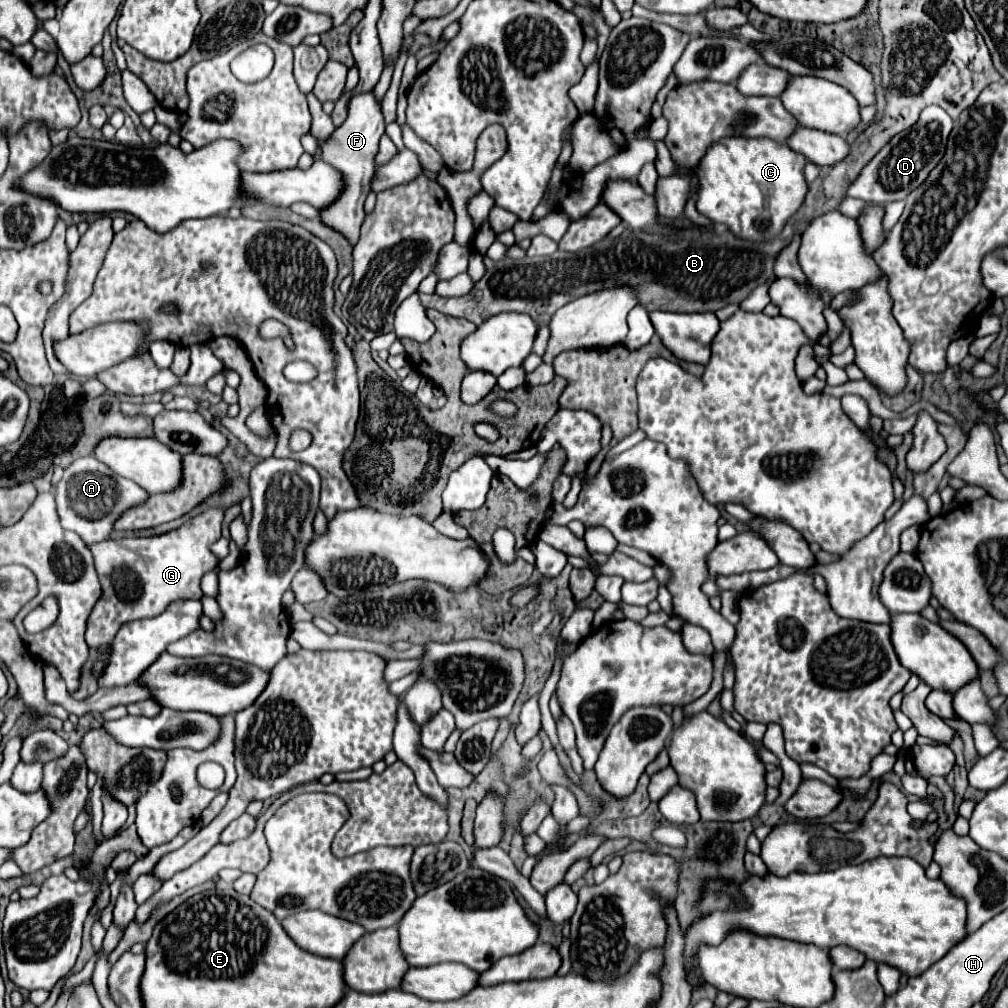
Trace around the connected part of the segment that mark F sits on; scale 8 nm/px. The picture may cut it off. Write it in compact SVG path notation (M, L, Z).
M360 93L350 99L348 107L348 119L328 137L328 141L322 147L322 161L326 161L332 167L338 167L338 171L344 175L344 195L332 203L332 207L320 211L320 221L334 231L340 231L352 247L356 245L356 239L360 235L360 225L364 221L364 199L370 193L370 181L374 175L374 157L378 153L380 137L384 133L384 119L380 105L376 103L372 93Z

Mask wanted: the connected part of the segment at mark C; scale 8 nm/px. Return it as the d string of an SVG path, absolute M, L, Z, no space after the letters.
M720 139L720 143L712 143L712 147L708 147L696 167L696 177L700 181L696 209L716 223L726 223L730 231L742 239L768 241L782 231L788 217L796 213L806 197L808 185L802 173L804 165L804 155L792 151L788 145L780 147L780 143L772 143L772 139Z

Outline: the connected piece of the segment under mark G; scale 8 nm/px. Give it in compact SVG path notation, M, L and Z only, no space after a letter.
M210 507L182 527L162 535L108 539L104 543L90 545L102 585L102 595L90 613L86 643L92 649L98 649L100 645L112 643L122 623L160 615L172 601L200 599L202 575L216 569L218 565L218 559L210 553L208 547L220 539L222 519L224 511Z

